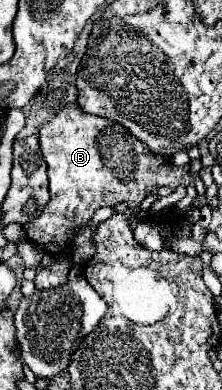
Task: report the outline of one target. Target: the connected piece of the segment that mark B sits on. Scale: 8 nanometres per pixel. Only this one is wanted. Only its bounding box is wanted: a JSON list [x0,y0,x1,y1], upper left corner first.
[23,103,191,255]

